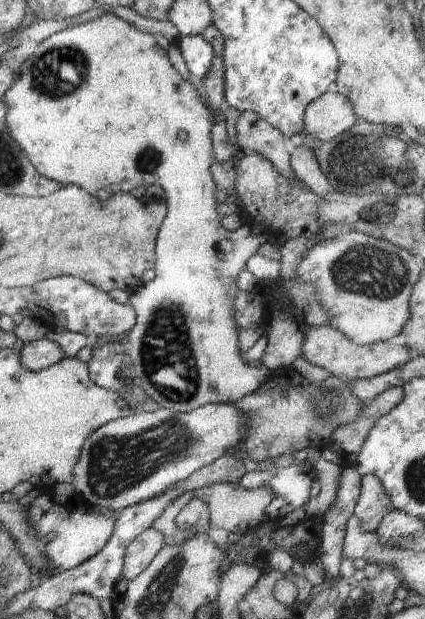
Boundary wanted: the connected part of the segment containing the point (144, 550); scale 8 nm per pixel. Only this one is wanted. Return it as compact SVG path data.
M147 529L130 547L126 556L125 578L140 577L153 563L154 559L167 546L165 533L156 529Z

